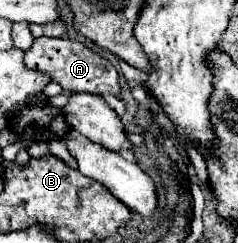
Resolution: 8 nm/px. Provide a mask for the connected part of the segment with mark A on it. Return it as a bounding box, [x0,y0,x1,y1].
[24,38,120,96]

